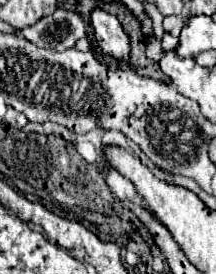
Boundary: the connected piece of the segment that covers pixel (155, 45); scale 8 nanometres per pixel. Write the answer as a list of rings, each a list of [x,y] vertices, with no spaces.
[[[154,37],[147,38],[146,42],[146,56],[151,58],[151,60],[159,60],[163,56],[163,49],[161,47],[161,42]]]

